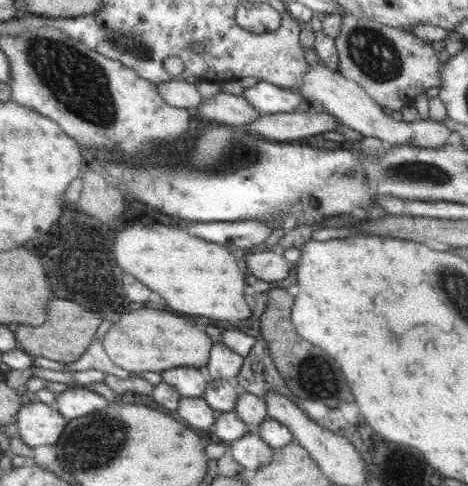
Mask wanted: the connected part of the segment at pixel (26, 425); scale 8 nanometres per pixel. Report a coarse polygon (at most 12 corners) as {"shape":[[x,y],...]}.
{"shape":[[35,400],[20,411],[21,438],[57,446],[69,419]]}

